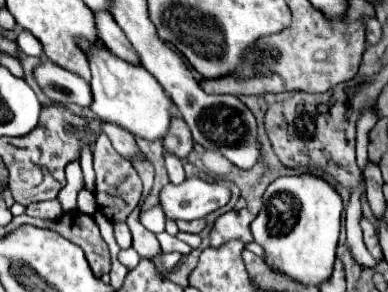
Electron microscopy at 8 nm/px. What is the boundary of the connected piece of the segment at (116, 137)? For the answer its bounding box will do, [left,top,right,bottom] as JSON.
[100,122,140,160]

